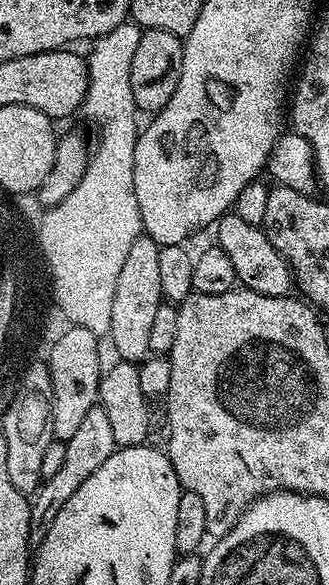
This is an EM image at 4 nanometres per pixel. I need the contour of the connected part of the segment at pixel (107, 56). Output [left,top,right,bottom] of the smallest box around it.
[43,23,143,335]

